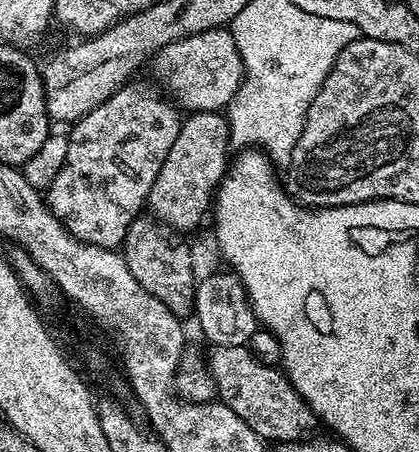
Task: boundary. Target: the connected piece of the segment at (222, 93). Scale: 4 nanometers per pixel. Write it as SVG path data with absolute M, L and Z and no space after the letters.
M227 27L206 30L202 34L187 36L185 40L175 40L162 46L151 61L151 66L161 86L169 92L167 95L188 114L227 109L244 81L244 63Z

